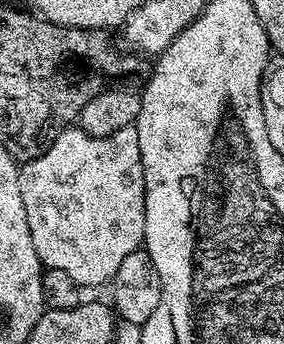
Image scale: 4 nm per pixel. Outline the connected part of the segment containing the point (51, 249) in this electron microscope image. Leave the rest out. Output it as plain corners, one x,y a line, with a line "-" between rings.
77,125
64,129
55,140
35,159
28,159
19,168
19,180
21,181
21,197
25,201
25,217
29,217
29,233
33,233
33,249
37,249
37,257
43,262
44,268
61,269
68,277
73,277
75,284
81,289
87,287
99,287
110,284
114,280
121,261
129,257
129,253
140,250
143,247
143,234
145,233
145,177
141,165
141,149
139,138
134,126
119,129
109,137
93,137
85,133

